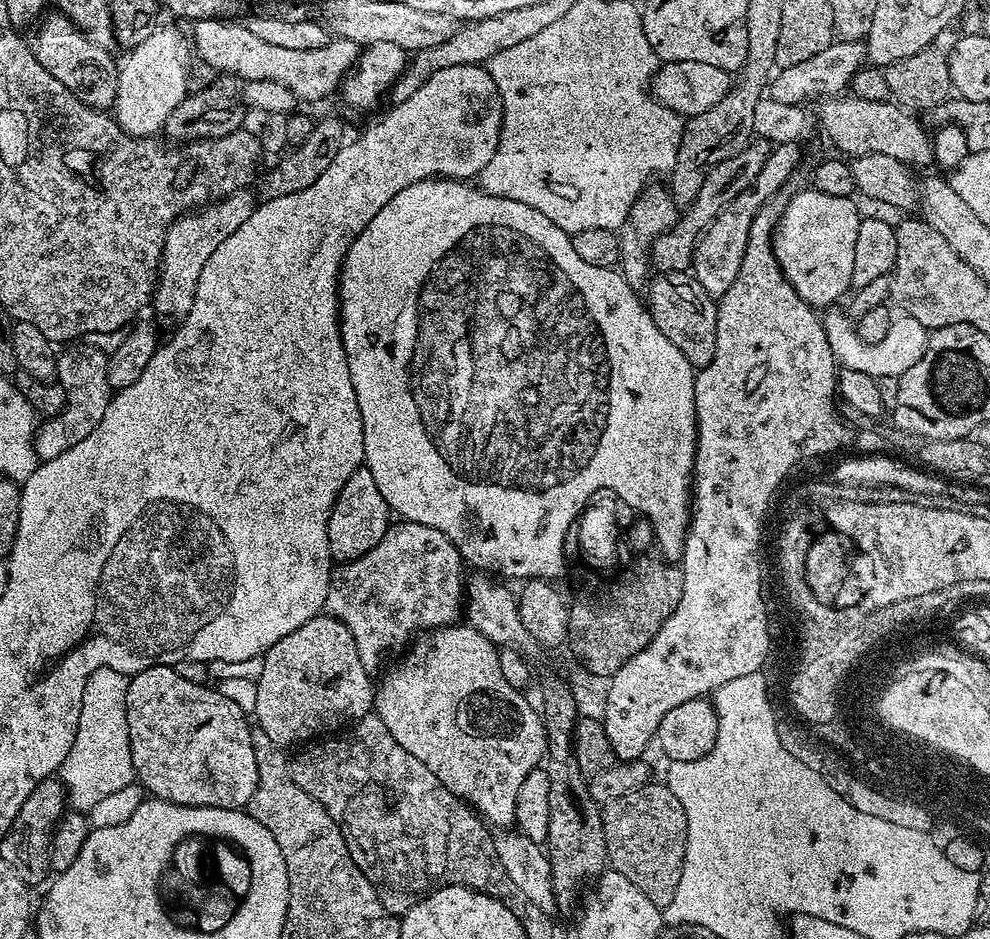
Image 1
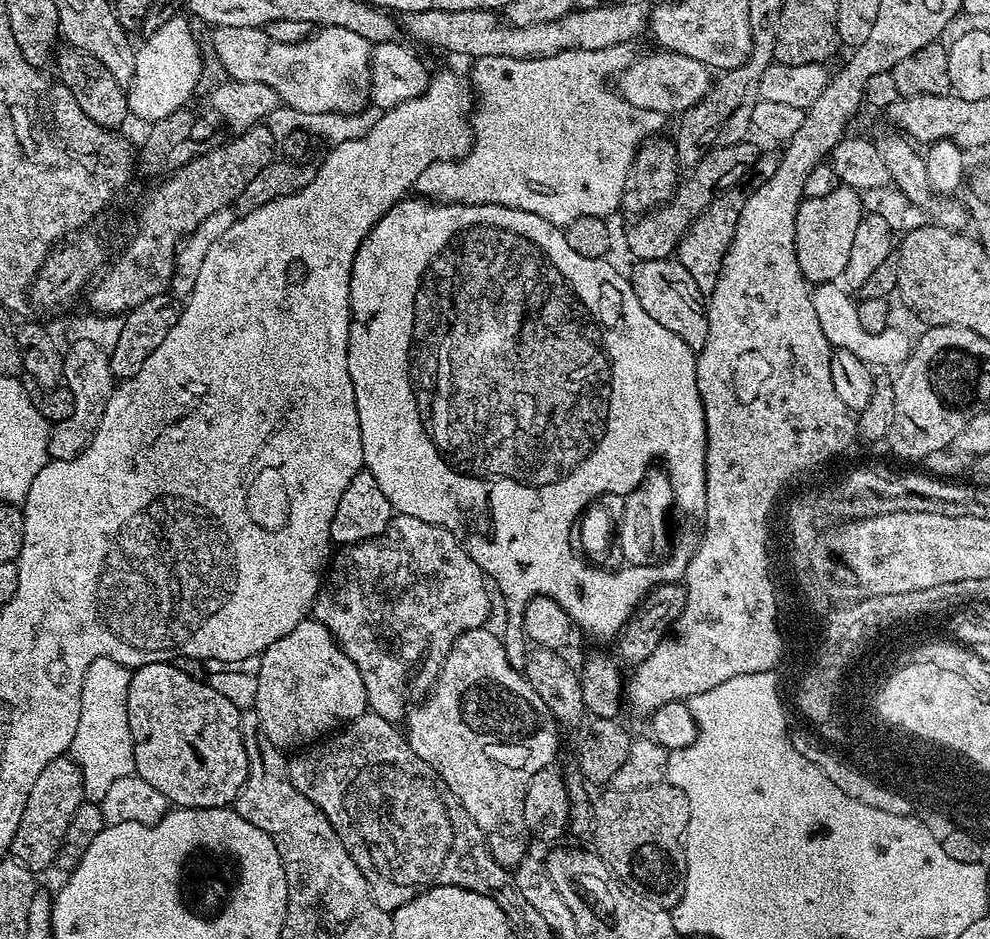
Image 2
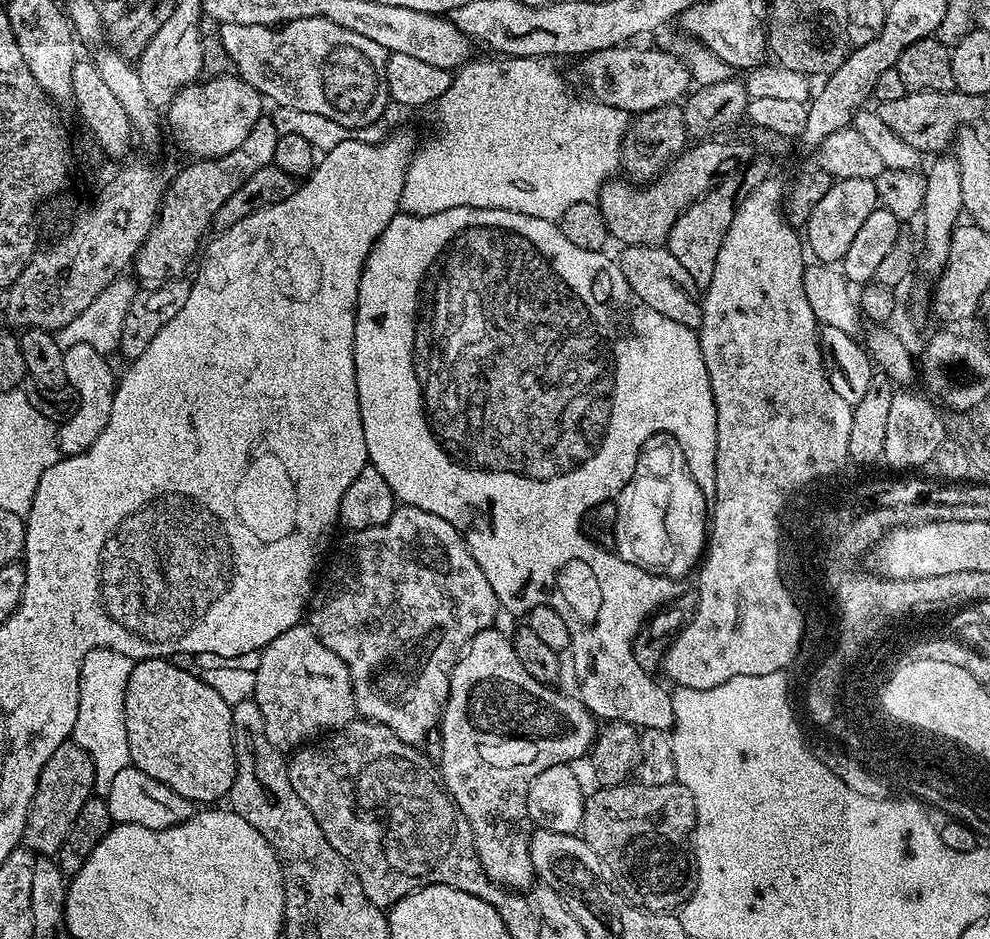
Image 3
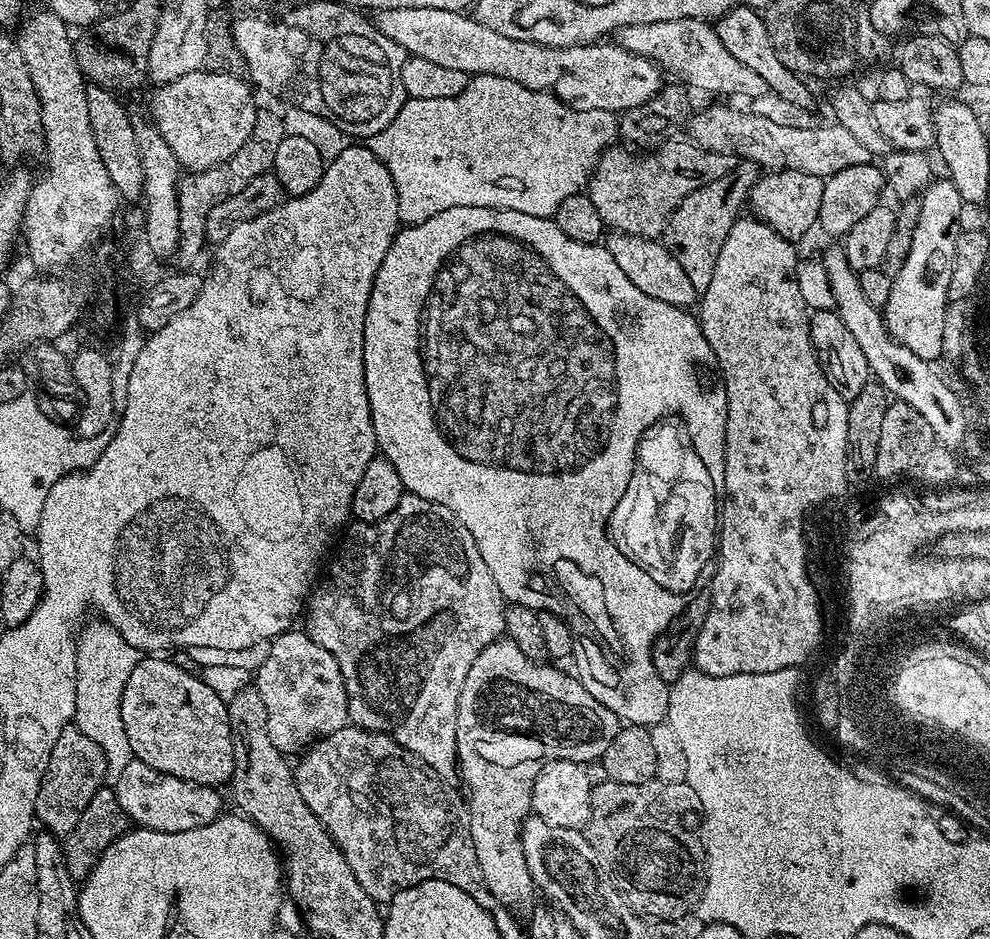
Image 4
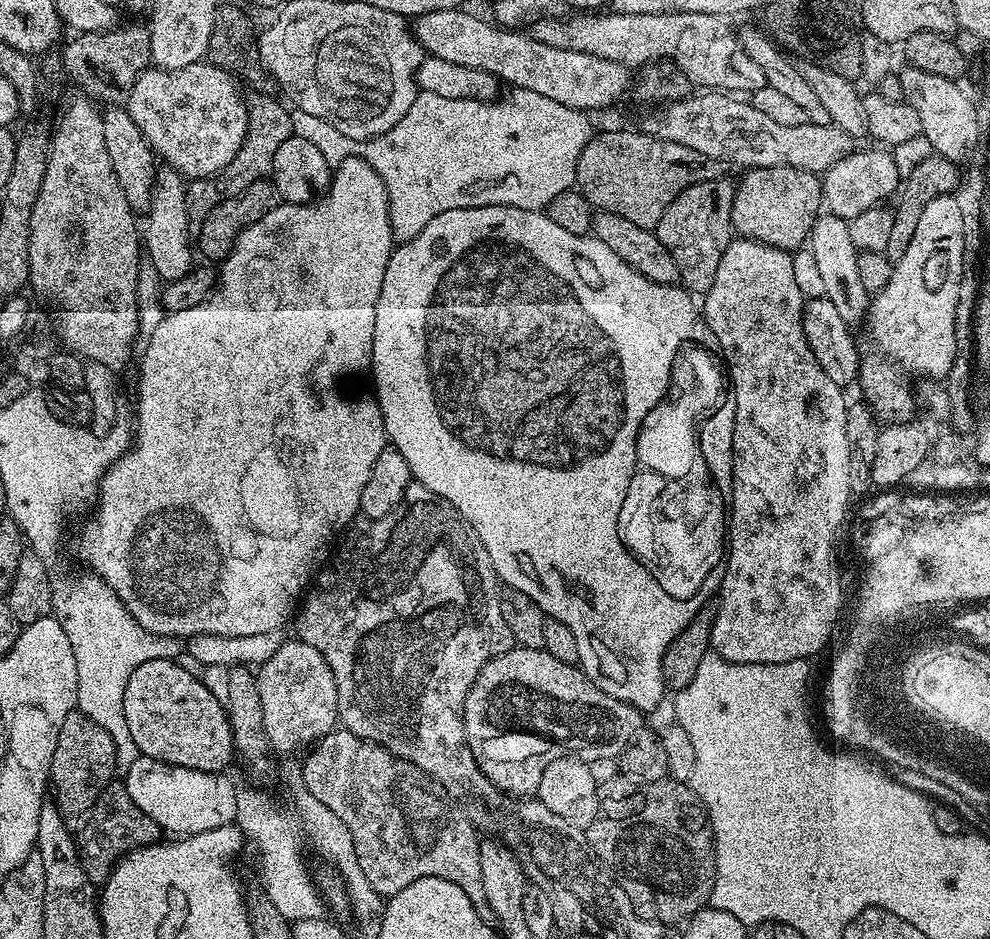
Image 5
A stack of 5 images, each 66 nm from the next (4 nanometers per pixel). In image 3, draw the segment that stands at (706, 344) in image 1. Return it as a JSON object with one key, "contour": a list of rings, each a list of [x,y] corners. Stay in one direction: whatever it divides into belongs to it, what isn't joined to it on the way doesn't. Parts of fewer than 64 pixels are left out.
{"contour":[[[629,244],[618,256],[618,263],[630,290],[646,306],[658,310],[658,314],[666,314],[674,322],[696,330],[700,326],[700,310],[702,307],[702,292],[696,287],[694,278],[690,278],[690,270],[668,252],[667,247],[638,246]]]}

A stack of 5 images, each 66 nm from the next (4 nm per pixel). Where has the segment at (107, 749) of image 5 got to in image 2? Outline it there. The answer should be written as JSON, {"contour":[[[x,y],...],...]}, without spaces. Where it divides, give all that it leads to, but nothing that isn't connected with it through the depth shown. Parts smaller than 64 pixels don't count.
{"contour":[[[67,755],[59,756],[54,762],[50,762],[50,766],[46,766],[46,770],[42,770],[42,774],[38,774],[38,778],[34,782],[34,787],[30,789],[30,798],[26,798],[26,810],[22,810],[22,822],[18,822],[18,830],[14,830],[14,838],[10,849],[11,855],[21,864],[26,866],[33,874],[40,874],[43,868],[52,868],[56,863],[56,855],[62,846],[62,838],[66,838],[66,829],[70,826],[70,818],[74,818],[74,814],[78,810],[78,806],[85,803],[84,783],[80,780],[80,770],[75,760]]]}

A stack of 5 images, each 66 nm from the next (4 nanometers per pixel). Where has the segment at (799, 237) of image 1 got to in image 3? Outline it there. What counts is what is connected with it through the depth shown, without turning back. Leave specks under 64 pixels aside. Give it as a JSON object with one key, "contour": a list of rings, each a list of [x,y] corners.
{"contour":[[[846,178],[836,180],[826,190],[826,195],[822,197],[822,202],[814,206],[806,225],[806,248],[812,252],[817,261],[835,265],[843,261],[846,250],[850,250],[850,241],[854,239],[854,234],[862,227],[862,222],[870,218],[870,214],[878,206],[876,199],[876,181],[866,178]]]}

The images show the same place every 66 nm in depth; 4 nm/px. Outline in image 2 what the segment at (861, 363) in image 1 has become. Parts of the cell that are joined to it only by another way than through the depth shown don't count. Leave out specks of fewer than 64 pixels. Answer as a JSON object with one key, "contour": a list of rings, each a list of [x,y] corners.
{"contour":[[[836,282],[817,284],[812,288],[812,301],[814,310],[818,313],[818,322],[822,322],[822,334],[826,334],[833,349],[850,350],[854,358],[880,370],[895,369],[897,365],[907,360],[912,354],[913,337],[911,335],[908,337],[904,332],[896,333],[895,330],[882,334],[870,334],[862,330],[862,326],[858,323],[857,301],[851,300],[848,296],[851,296],[849,289]]]}

